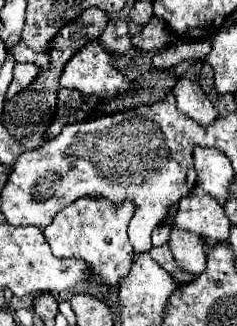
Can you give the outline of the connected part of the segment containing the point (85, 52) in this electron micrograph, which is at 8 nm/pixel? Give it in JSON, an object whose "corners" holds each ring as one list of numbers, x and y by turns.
{"corners":[[97,42,83,46,63,68,63,88,77,88,83,94,97,94,99,100,129,90,129,82,113,68,113,58]]}

